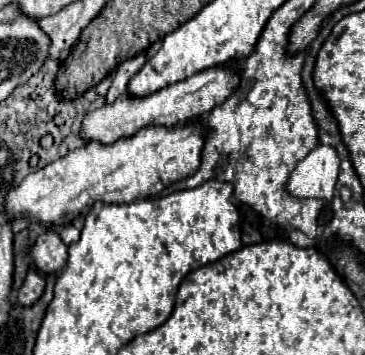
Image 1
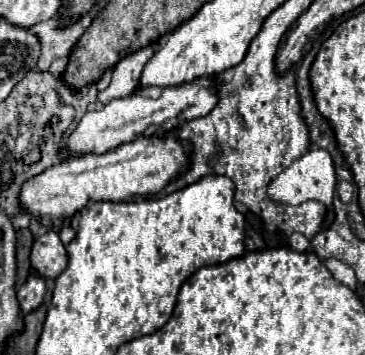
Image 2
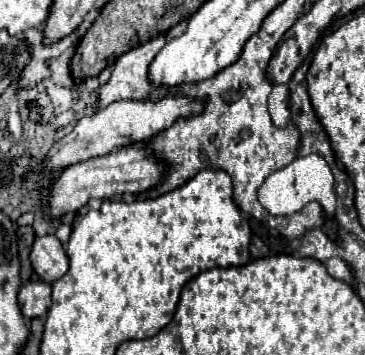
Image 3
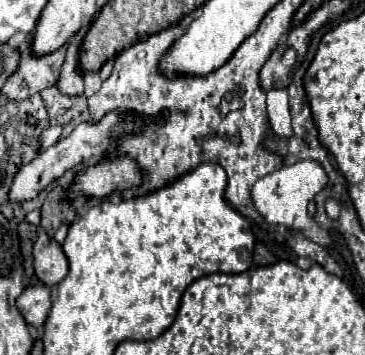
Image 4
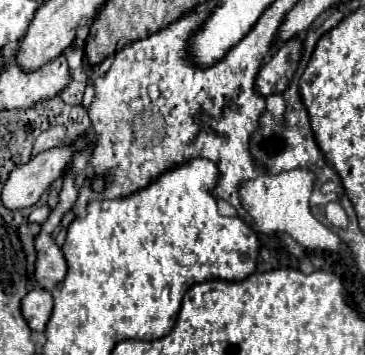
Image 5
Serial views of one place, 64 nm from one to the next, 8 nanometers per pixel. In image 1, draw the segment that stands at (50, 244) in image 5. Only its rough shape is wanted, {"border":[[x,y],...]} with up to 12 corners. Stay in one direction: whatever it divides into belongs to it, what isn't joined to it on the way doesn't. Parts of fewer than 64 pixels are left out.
{"border":[[56,232],[36,238],[32,260],[42,274],[58,272],[68,246]]}

